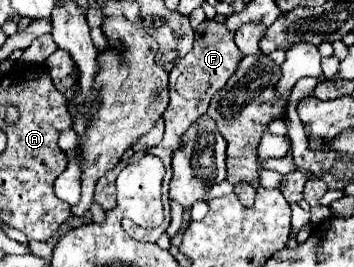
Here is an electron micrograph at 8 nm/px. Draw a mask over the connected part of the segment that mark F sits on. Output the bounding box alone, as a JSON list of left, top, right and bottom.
[150,21,242,221]

